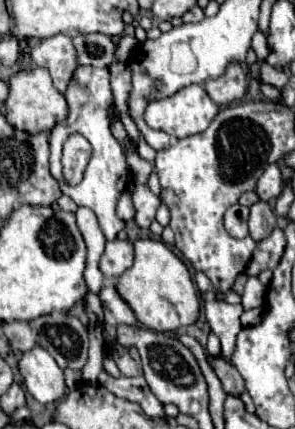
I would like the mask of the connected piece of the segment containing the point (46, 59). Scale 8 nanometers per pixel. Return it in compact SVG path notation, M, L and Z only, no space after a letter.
M65 34L37 42L31 48L31 60L35 66L49 70L53 84L61 94L65 94L69 80L79 66L79 62L75 62L75 46Z

